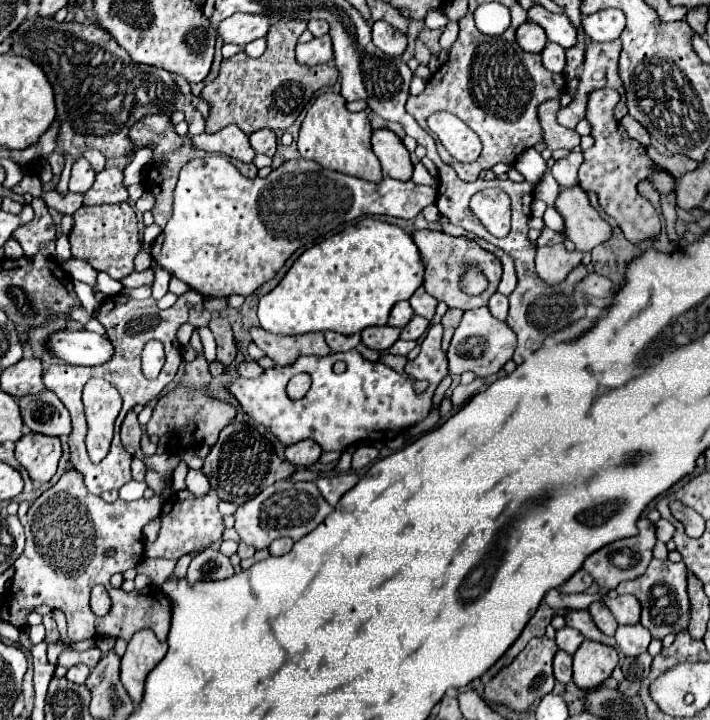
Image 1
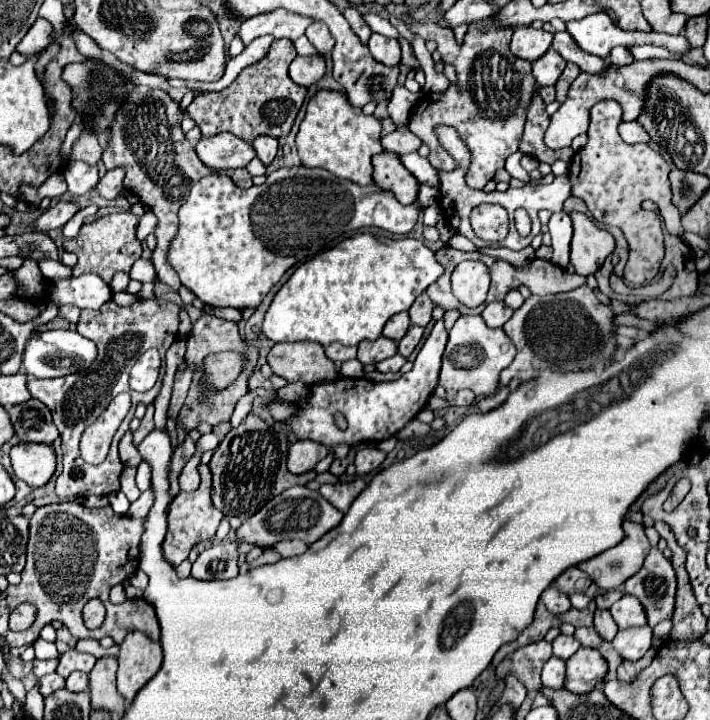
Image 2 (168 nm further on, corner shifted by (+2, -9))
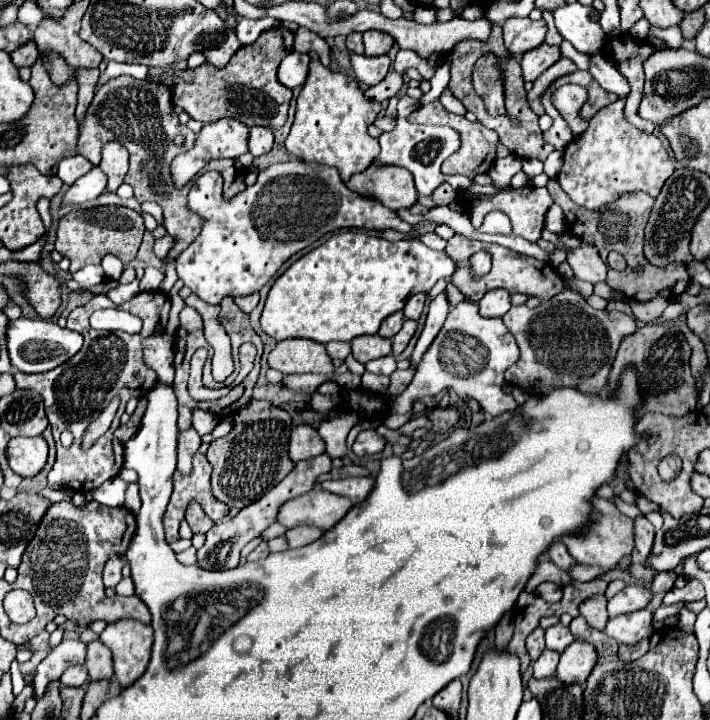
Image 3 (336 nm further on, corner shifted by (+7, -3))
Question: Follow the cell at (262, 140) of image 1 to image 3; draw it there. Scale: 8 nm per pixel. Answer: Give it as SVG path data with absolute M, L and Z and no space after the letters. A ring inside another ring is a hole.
M251 127L251 133L249 133L251 155L259 157L263 153L269 153L271 147L273 147L273 131L269 127Z

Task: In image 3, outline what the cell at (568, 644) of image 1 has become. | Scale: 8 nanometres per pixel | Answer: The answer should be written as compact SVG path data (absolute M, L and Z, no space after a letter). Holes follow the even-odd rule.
M557 623L557 625L549 627L549 629L545 629L547 647L553 649L553 651L559 651L559 653L561 653L573 639L575 639L575 637L571 635L569 627L565 627L565 625L561 625L561 623Z

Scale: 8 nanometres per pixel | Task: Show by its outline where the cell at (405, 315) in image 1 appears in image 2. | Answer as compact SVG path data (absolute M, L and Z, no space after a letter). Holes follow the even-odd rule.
M398 313L398 315L394 315L394 317L388 319L382 335L388 337L388 339L394 339L394 341L400 341L404 337L404 333L408 331L408 327L410 327L408 313Z

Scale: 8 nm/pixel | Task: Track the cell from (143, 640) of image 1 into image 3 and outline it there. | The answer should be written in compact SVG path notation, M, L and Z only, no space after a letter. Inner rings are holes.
M123 619L109 623L99 639L113 653L113 661L117 663L115 679L121 683L121 687L131 685L147 669L153 643L151 625L135 619Z

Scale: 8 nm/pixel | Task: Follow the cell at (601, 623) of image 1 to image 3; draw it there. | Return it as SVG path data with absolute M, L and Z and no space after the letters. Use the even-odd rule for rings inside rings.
M595 595L595 597L587 599L585 603L581 603L579 611L591 627L595 627L599 631L605 629L605 623L609 619L607 617L607 599L605 599L605 595Z

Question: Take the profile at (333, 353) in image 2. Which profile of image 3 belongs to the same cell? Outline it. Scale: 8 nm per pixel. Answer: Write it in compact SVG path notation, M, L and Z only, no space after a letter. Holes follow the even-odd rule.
M331 341L327 345L327 351L333 359L345 359L351 353L351 345L349 343L339 343L339 341Z

